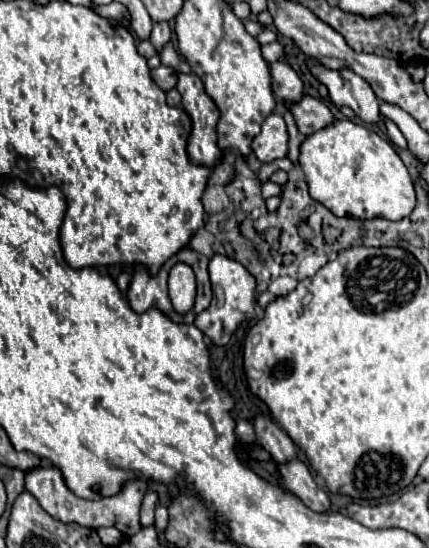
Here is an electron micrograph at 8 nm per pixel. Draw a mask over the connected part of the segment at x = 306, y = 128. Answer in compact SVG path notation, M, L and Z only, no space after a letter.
M304 94L304 98L300 102L286 104L286 108L292 112L298 132L304 136L308 136L316 130L322 130L324 126L328 126L334 120L332 112L322 102L308 94Z

